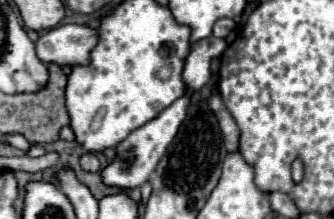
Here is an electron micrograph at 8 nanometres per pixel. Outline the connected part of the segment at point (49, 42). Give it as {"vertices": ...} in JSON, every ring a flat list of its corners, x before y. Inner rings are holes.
{"vertices":[[63,24,47,30,35,42,37,58,41,62,55,62,59,66,87,64,89,52,97,44,97,32,87,26]]}

